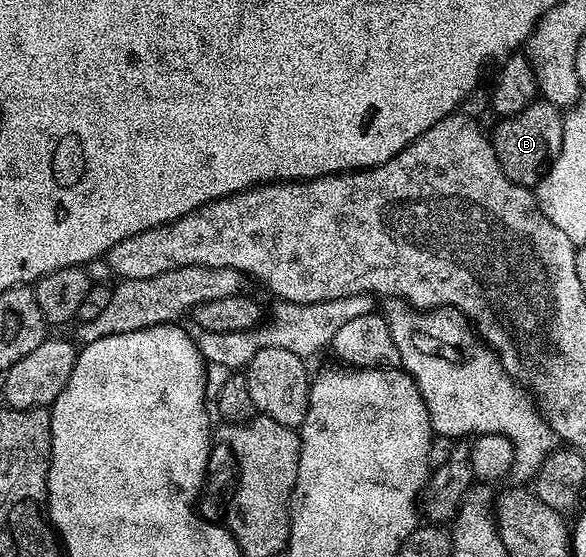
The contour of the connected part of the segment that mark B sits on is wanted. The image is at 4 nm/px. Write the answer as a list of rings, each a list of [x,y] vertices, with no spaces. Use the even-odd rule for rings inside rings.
[[[537,100],[514,117],[497,123],[496,131],[491,131],[490,141],[502,172],[506,172],[511,182],[517,182],[519,186],[535,187],[537,182],[544,179],[544,173],[554,164],[562,148],[564,120],[561,107]]]

